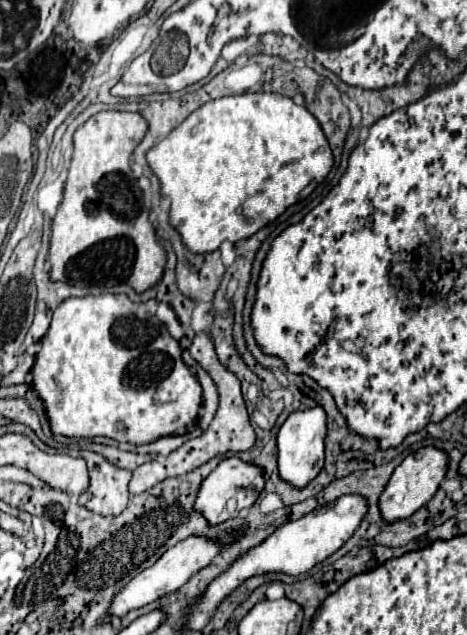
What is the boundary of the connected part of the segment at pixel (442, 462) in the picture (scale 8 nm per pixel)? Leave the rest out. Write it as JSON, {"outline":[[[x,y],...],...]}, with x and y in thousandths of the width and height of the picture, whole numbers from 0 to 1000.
{"outline":[[[929,702],[895,709],[891,718],[887,715],[869,718],[865,728],[839,743],[818,781],[809,784],[809,800],[818,806],[818,819],[839,825],[844,819],[869,819],[891,803],[899,803],[934,778],[942,759],[951,756],[955,734],[959,734],[959,718]]]}

